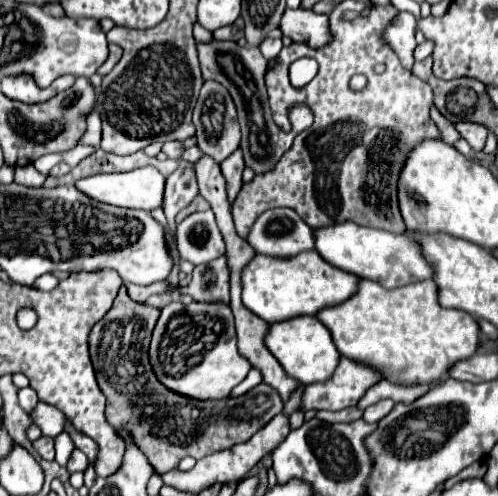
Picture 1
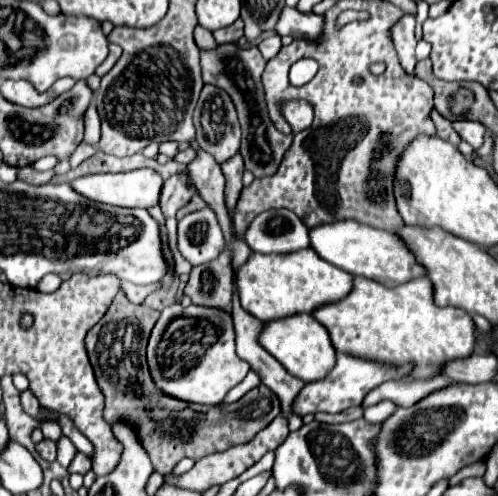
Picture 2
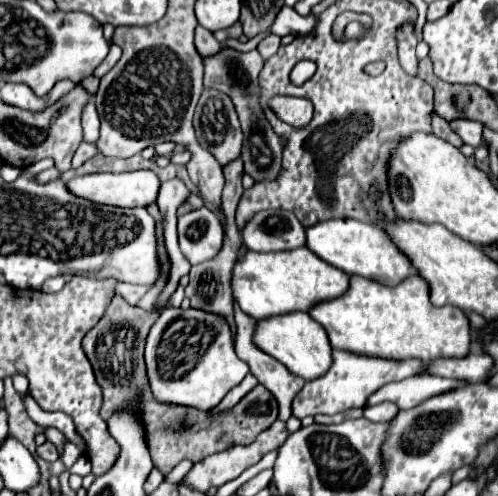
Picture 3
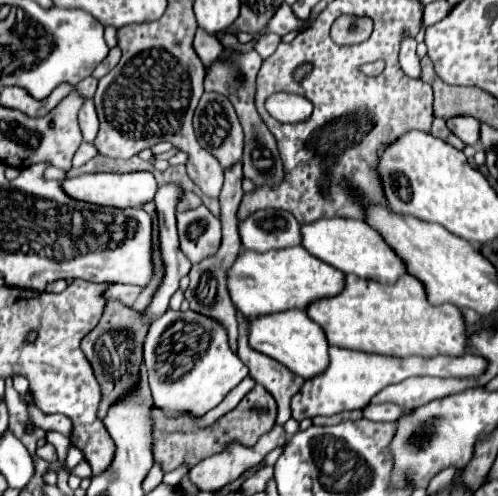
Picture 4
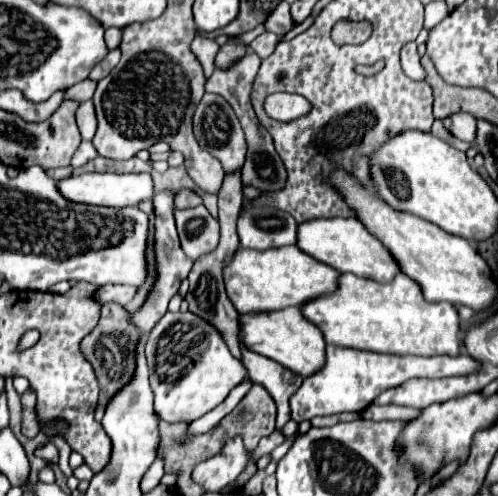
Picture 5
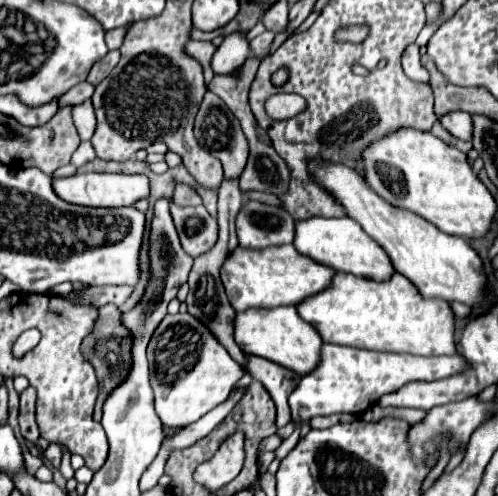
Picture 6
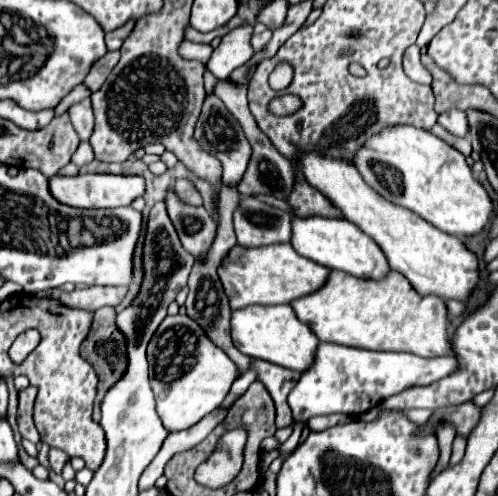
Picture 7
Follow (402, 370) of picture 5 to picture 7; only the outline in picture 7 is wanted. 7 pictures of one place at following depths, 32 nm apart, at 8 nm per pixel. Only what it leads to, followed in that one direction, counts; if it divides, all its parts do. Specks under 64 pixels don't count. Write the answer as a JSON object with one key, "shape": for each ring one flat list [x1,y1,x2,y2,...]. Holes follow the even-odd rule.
{"shape":[[324,344,316,352,316,360,308,372,304,372,298,384,288,396,294,422,308,422,312,416,326,416,334,412,344,412,350,416,360,416,370,408,378,406,384,396,402,392,408,386,432,384,440,378,450,376,458,370,456,356,420,358,414,354,400,352,372,352,362,348]]}

